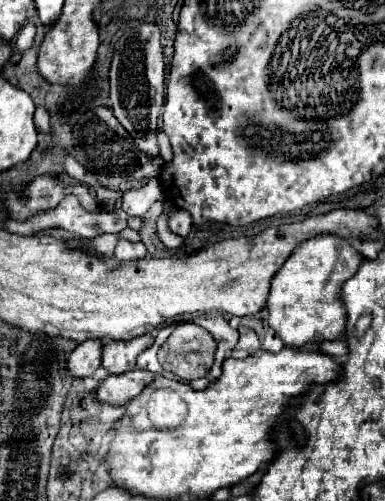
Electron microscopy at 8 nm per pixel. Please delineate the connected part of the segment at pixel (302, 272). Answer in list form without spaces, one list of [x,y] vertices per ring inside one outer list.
[[[321,234],[299,244],[271,282],[271,294],[267,300],[269,326],[287,346],[337,340],[345,332],[347,324],[341,288],[349,276],[357,272],[361,262],[361,254],[349,244],[349,240],[337,238],[333,234]]]

